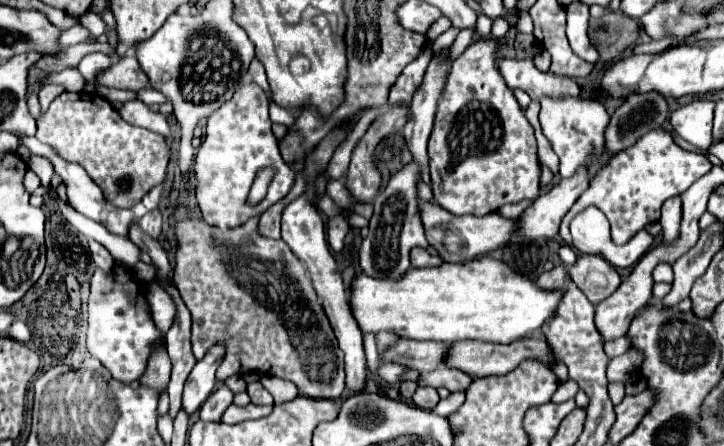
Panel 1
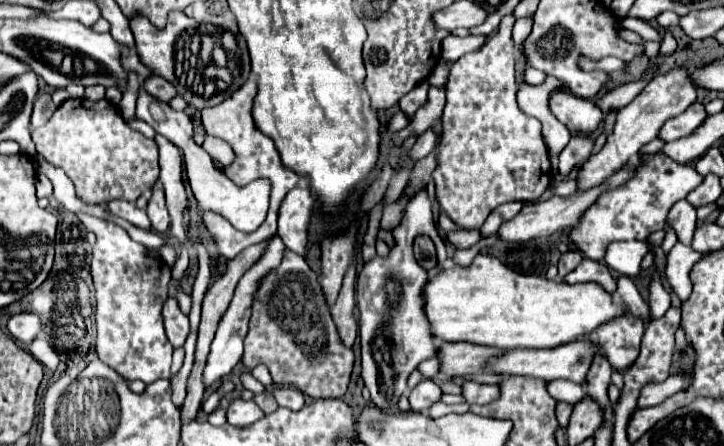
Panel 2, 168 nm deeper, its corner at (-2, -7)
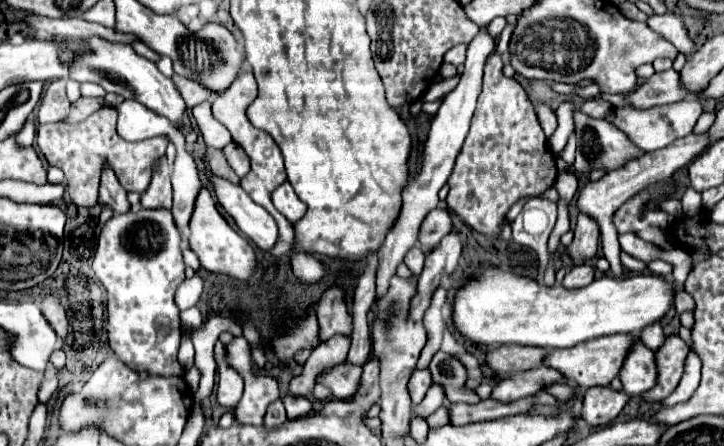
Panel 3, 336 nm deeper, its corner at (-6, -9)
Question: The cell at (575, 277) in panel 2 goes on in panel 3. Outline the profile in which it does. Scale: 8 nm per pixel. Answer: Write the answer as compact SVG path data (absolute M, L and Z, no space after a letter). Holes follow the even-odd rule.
M582 264L582 266L574 266L562 280L562 286L566 288L578 288L578 286L588 286L594 280L596 272L592 268L592 264Z

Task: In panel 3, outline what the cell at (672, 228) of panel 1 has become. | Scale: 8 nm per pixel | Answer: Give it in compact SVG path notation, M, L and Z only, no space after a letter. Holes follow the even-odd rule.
M688 188L682 196L682 208L684 208L684 216L686 218L694 218L702 206L700 206L700 194L694 192L694 188Z

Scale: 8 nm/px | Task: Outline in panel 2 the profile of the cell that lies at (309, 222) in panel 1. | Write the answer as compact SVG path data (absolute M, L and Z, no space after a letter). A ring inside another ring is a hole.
M296 186L292 188L278 210L278 236L284 240L284 244L296 252L306 254L306 230L312 218L314 198L308 188Z

